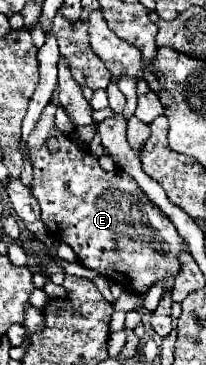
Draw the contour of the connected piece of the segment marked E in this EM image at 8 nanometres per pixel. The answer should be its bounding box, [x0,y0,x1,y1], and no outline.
[27,101,183,293]

